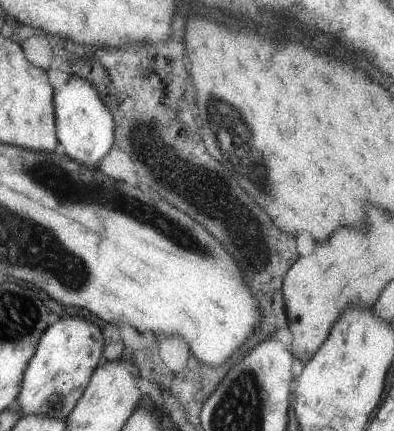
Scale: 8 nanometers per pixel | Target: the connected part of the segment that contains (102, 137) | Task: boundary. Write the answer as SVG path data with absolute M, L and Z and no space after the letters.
M70 76L64 85L53 90L52 97L55 136L59 150L79 164L98 168L99 159L102 159L104 154L116 145L112 143L112 129L114 129L112 115L108 113L106 105L100 101L98 92L83 77Z

